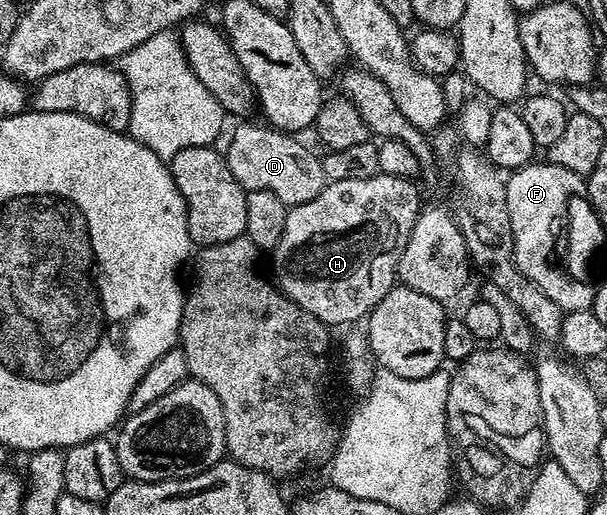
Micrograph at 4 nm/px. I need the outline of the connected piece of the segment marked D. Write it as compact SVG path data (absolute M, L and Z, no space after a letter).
M249 122L238 123L241 125L234 130L233 137L229 140L229 149L224 149L223 152L226 162L229 163L231 174L235 174L235 178L241 183L242 188L250 192L255 190L271 190L271 194L275 194L275 198L279 198L287 206L311 202L311 198L315 198L323 191L327 181L323 174L321 156L318 153L315 154L311 149L304 148L297 141L300 139L296 135L278 132L276 128L266 126L264 123L261 123L262 125L245 123Z

